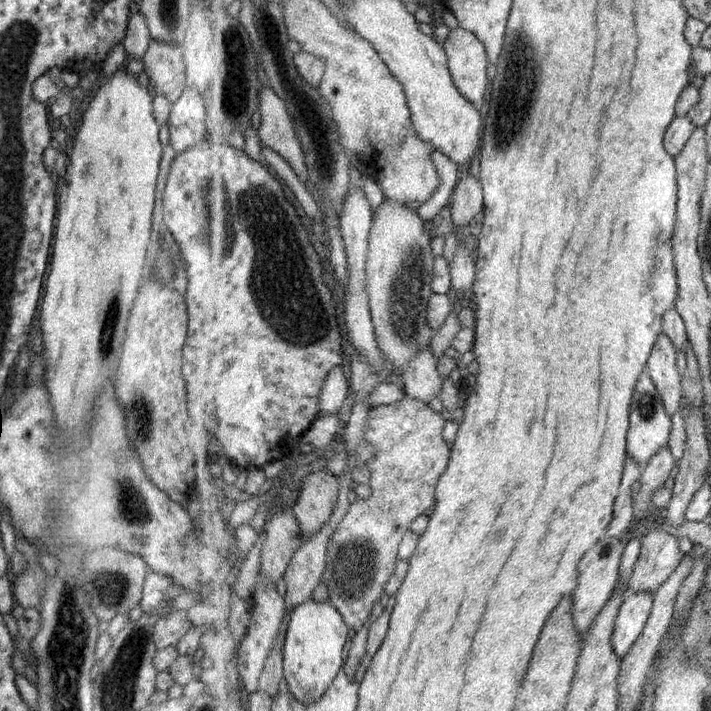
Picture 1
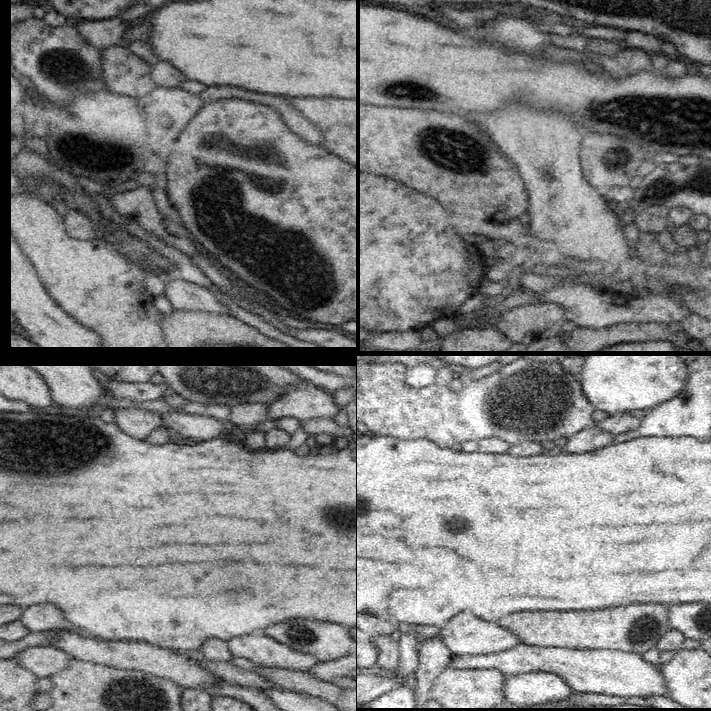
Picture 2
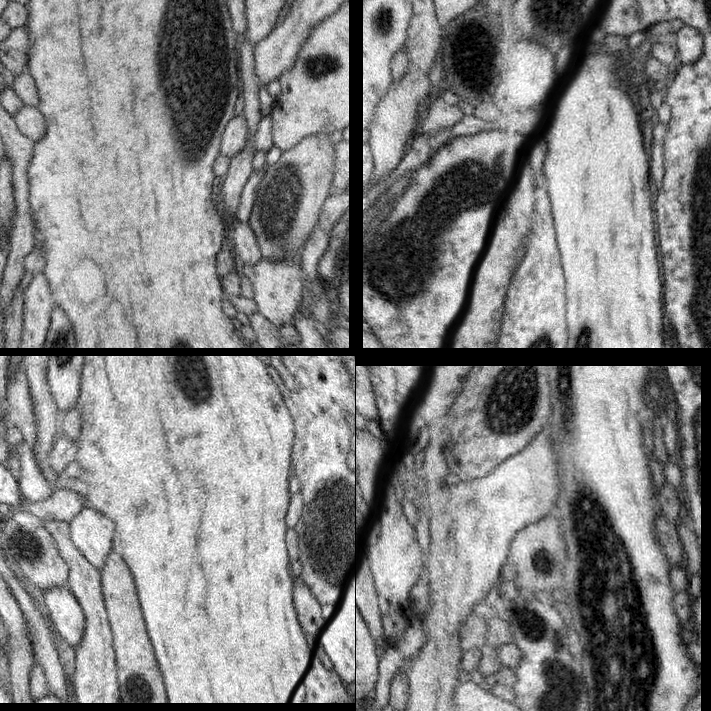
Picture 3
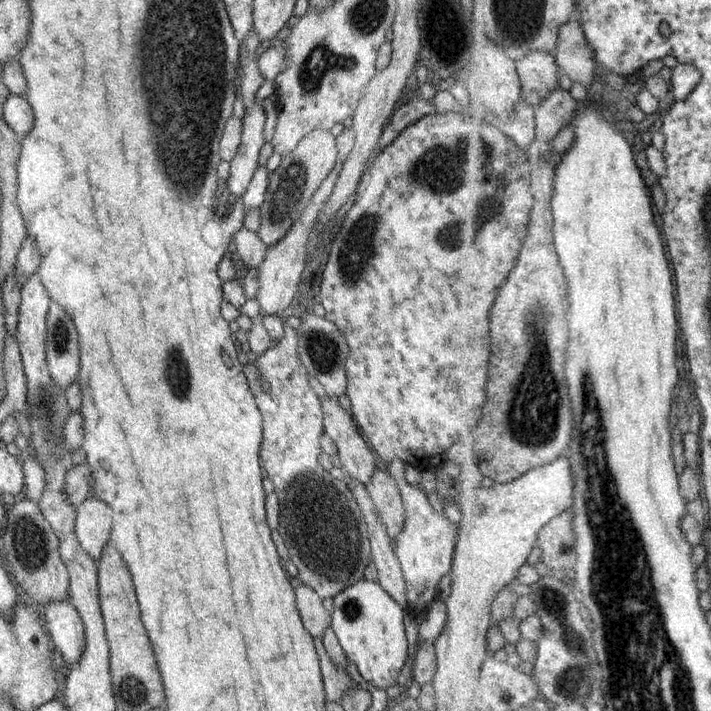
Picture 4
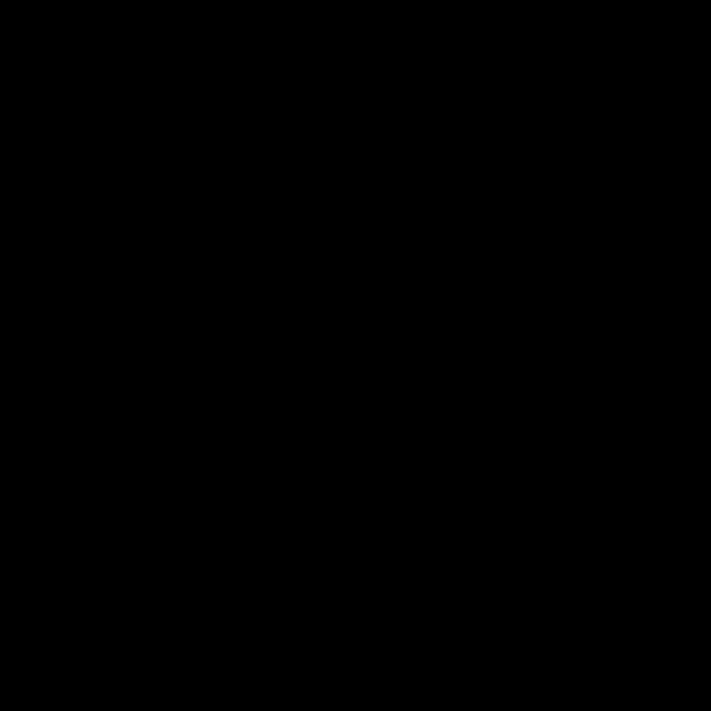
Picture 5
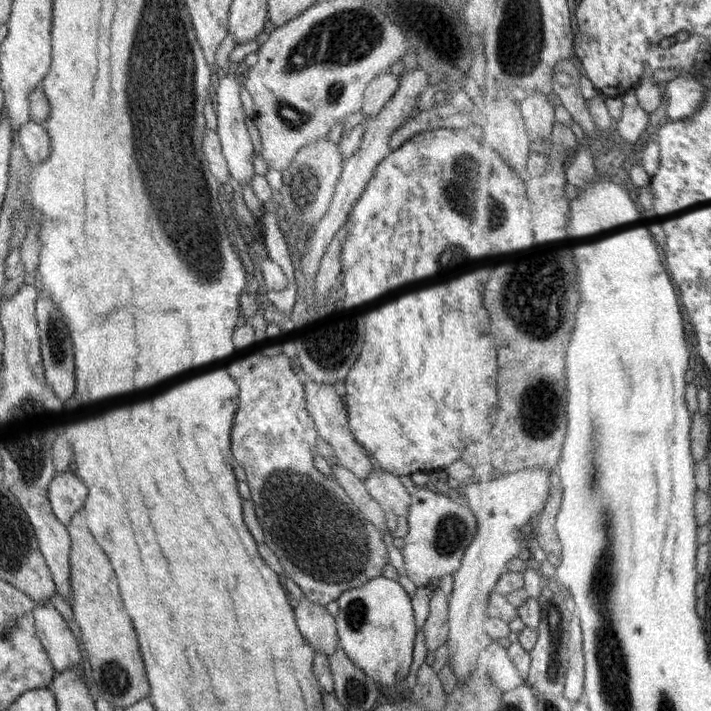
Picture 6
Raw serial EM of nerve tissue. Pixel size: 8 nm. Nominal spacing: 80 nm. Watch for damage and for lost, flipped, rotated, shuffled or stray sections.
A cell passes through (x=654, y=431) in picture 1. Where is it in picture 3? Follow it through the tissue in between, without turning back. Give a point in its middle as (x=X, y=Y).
(x=65, y=364)

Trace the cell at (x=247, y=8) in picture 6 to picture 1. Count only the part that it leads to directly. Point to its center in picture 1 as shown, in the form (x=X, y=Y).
(x=468, y=64)

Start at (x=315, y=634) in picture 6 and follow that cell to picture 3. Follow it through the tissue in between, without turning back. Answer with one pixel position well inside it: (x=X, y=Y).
(x=308, y=611)

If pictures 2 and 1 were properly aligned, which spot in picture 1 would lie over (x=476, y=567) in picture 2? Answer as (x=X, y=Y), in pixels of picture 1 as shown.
(x=529, y=563)

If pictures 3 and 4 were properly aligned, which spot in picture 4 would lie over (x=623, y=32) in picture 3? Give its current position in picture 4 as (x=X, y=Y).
(x=623, y=68)

